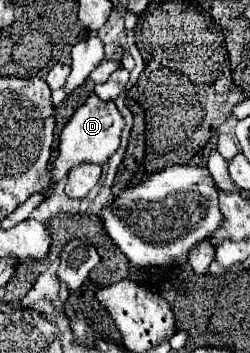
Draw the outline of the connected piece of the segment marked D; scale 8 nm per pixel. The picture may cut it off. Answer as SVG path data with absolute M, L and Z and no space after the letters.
M95 94L87 98L87 102L75 110L75 114L69 118L65 128L61 130L61 144L59 144L59 156L53 166L53 182L59 182L67 176L67 172L81 162L95 162L103 164L107 162L119 148L119 136L123 130L123 118L115 106L115 102L103 102Z

